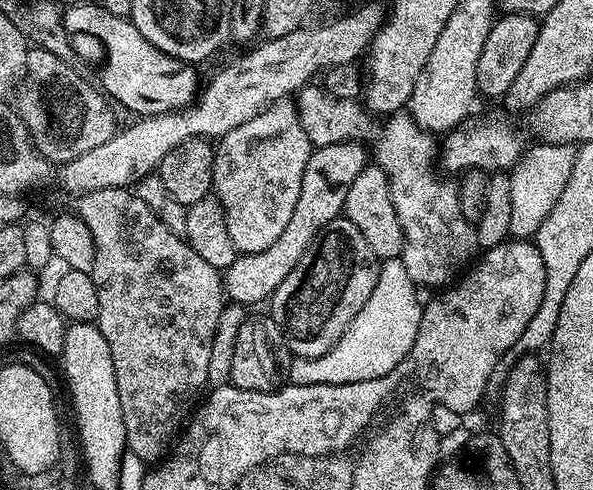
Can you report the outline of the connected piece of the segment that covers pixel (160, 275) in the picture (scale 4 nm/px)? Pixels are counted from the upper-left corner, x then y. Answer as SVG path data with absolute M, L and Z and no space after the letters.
M128 187L95 190L84 193L78 200L81 201L75 208L76 215L81 217L87 230L91 230L91 238L95 242L95 262L91 273L95 290L99 294L99 314L95 323L103 338L107 338L107 347L111 349L111 362L115 362L115 386L119 386L119 406L123 406L125 446L128 455L139 458L146 466L153 466L168 457L206 391L209 382L207 366L211 359L211 338L215 338L215 326L219 326L219 314L225 309L227 303L223 276L218 268L203 262L203 258L199 258L199 254L191 250L191 246L185 239L167 230L167 226L163 226L163 222L159 222L159 218L155 218L153 211L139 199L136 191Z

